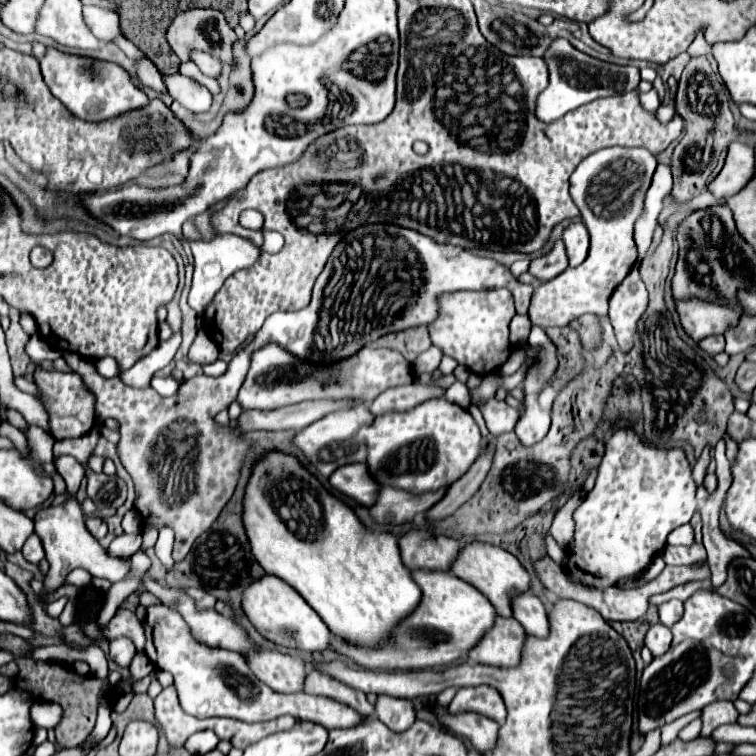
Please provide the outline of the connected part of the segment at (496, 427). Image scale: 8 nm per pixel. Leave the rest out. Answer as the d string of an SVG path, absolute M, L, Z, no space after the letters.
M488 401L480 407L480 411L484 413L486 425L490 429L492 435L500 435L500 433L508 433L514 429L518 417L520 417L520 409L512 409L508 407L504 401Z

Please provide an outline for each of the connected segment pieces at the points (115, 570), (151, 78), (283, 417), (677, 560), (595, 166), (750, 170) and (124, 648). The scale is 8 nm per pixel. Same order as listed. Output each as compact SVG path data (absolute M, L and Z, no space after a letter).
M66 455L56 459L56 471L66 481L68 499L62 505L40 509L36 513L36 517L34 517L34 533L42 539L42 545L44 545L44 551L46 551L46 559L50 563L50 569L48 569L48 573L44 577L44 591L38 595L40 603L46 603L46 597L50 593L54 593L66 581L66 575L72 569L76 569L76 567L82 567L82 569L90 571L92 577L104 577L104 579L108 579L112 583L116 583L116 581L120 581L120 579L124 579L128 575L130 563L128 561L122 561L118 557L108 557L106 549L102 549L98 545L98 541L88 533L88 529L84 525L84 513L80 509L80 503L76 501L76 491L80 487L80 481L86 475L86 467L90 467L96 473L100 473L102 471L102 463L104 463L104 459L98 457L98 455L92 455L88 459L88 465L82 465L74 457L66 457Z
M138 61L136 63L136 69L138 69L138 77L140 77L140 81L144 85L148 85L148 87L152 87L156 91L166 93L166 87L162 83L162 73L154 67L152 61Z
M302 401L296 405L288 405L274 411L252 411L246 409L240 413L240 417L234 421L236 429L240 433L254 431L254 429L270 429L270 431L282 431L282 429L294 429L300 431L308 427L310 423L322 419L324 415L354 405L354 401Z
M694 543L690 547L666 545L660 557L664 559L666 565L692 565L692 563L704 559L704 547L700 543Z
M608 147L588 155L570 175L570 195L590 233L590 251L580 267L566 269L560 277L534 289L530 321L540 327L568 325L572 319L594 313L608 315L608 299L618 283L628 275L638 259L634 243L634 223L642 215L644 197L652 183L656 157L648 149Z
M732 143L728 149L726 163L716 179L710 181L710 193L716 197L732 197L736 195L754 175L754 149L744 143Z
M118 637L110 643L110 659L120 667L130 667L134 655L136 655L136 647L130 639Z

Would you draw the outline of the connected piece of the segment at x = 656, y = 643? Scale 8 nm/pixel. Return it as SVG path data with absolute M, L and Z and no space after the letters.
M656 623L646 633L646 647L652 651L652 657L662 657L672 641L672 633L662 623Z

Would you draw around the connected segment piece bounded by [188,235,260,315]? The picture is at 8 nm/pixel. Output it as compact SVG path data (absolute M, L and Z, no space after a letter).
M216 235L210 241L200 241L194 247L194 279L192 279L192 289L188 295L188 305L202 315L206 305L212 301L216 291L222 287L224 279L230 277L232 273L250 267L260 255L260 249L256 249L250 241L236 237L236 235Z

